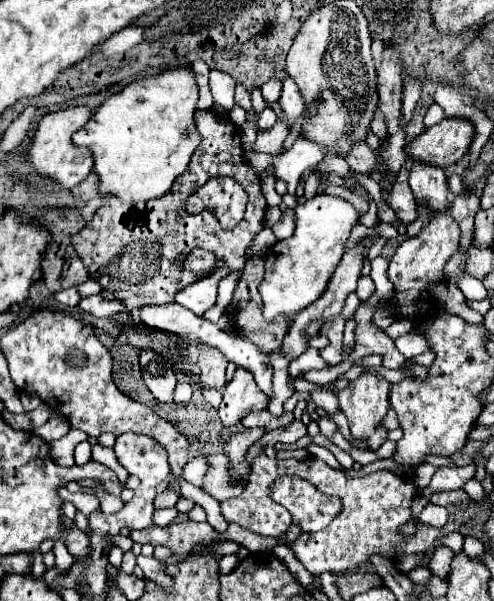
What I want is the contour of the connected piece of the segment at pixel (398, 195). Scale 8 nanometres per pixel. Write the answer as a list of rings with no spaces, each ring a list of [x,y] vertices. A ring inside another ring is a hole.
[[[407,165],[401,167],[397,181],[395,181],[395,185],[389,193],[387,203],[403,223],[413,223],[417,219],[417,207],[415,207],[415,201],[413,201],[413,193],[409,189],[409,169],[407,169]]]

